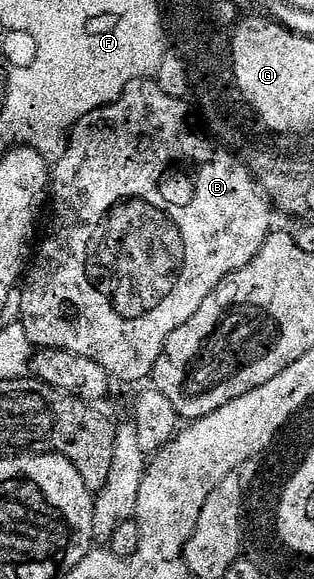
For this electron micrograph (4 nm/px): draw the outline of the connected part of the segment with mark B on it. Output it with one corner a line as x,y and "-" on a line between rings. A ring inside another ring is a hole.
136,76
134,78
126,79
126,81
120,85
114,97
96,106
94,110
88,111
87,114
81,115
81,117
76,119
74,125
70,127
69,133
66,135
66,137
68,136
67,143
64,144
63,151
59,154
59,159
53,164
50,163
49,166
49,202
51,198
51,219
47,222
47,235
40,240
39,247
37,247
38,242
34,247
32,264
34,258
35,262
33,266
28,265
26,267
25,273
21,278
21,285
17,290
17,298
19,294
20,314
18,317
21,319
25,332
30,336
34,335
33,342
36,347
42,348
45,346
52,346
53,348
61,348
62,350
68,350
69,352
77,352
81,356
85,356
89,360
101,364
101,368
105,368
105,372
112,379
120,378
123,382
135,382
138,378
146,379
148,375
150,375
153,364
159,355
159,349
162,348
163,341
167,338
169,332
171,332
173,328
179,326
180,323
182,323
184,319
197,308
197,304
201,302
203,297
205,297
226,274
245,265
245,263
255,255
255,251
259,249
259,246
264,239
267,238
269,233
269,227
267,227
268,203
265,201
264,195
261,193
260,187
257,185
257,182
255,178
252,177
250,171
239,162
239,159
237,159
234,154
216,145
206,133
201,132
201,134
198,134
198,132
187,123
187,110
178,102
176,95
174,93
166,94
163,89
160,88
158,81
151,79
150,82
147,78
150,77

